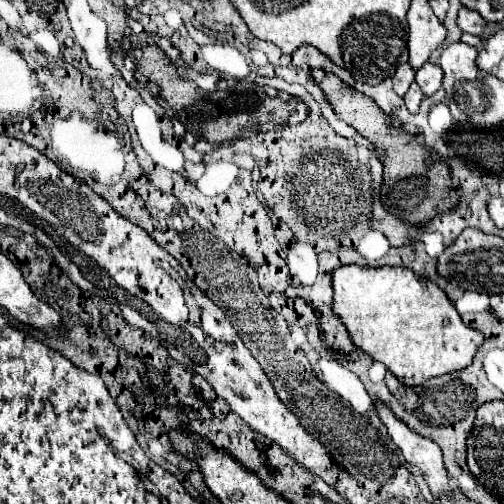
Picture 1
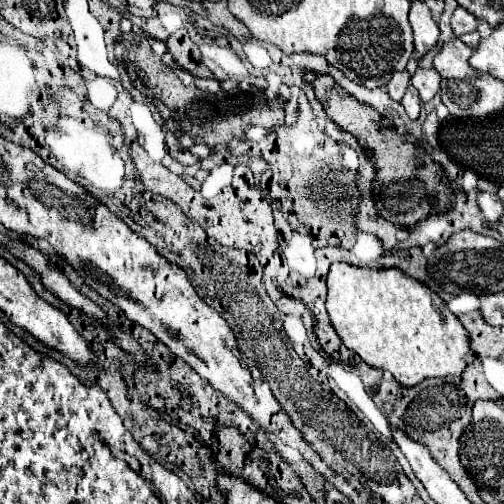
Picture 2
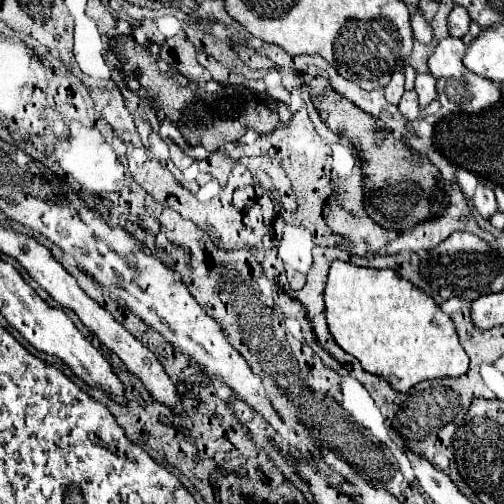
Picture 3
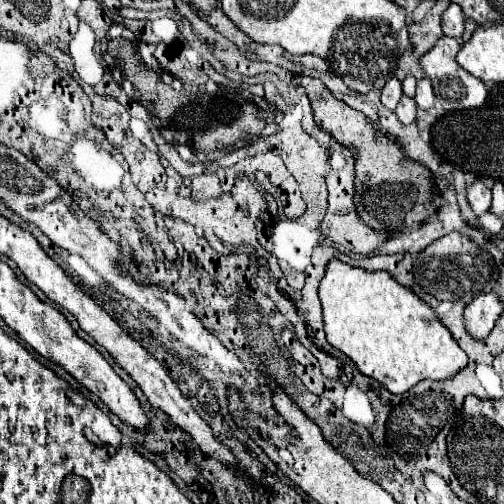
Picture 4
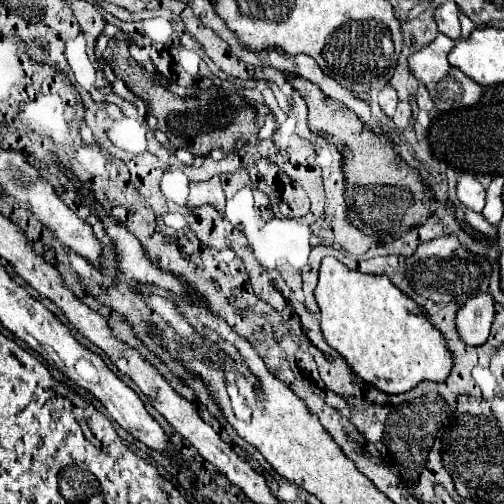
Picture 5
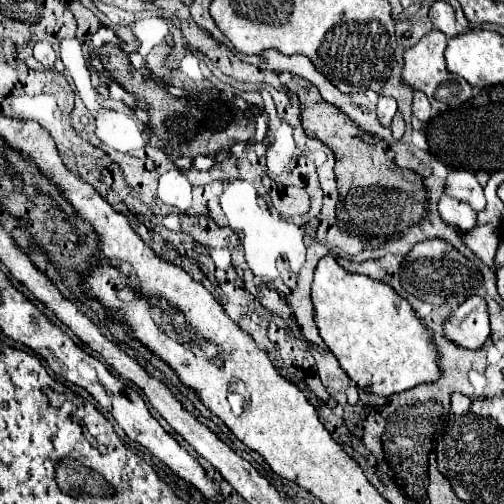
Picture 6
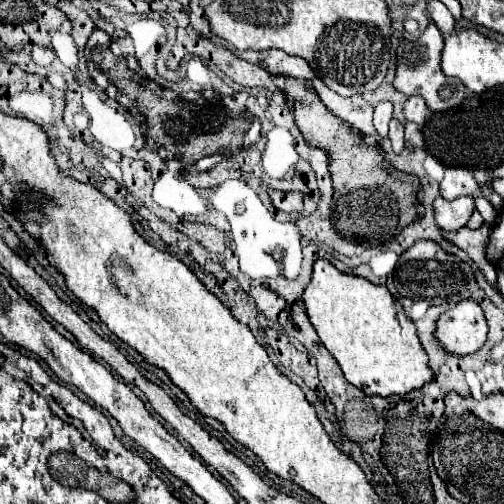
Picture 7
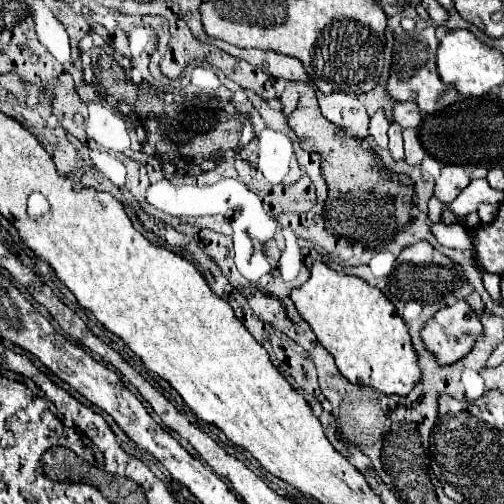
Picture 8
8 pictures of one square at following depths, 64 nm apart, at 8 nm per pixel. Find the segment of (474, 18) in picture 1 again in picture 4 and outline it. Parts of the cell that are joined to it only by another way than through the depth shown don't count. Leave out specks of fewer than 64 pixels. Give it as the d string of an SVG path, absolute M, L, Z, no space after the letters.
M450 4L444 12L442 12L442 32L446 36L452 36L452 38L462 38L462 32L464 32L464 12L460 10L458 4Z

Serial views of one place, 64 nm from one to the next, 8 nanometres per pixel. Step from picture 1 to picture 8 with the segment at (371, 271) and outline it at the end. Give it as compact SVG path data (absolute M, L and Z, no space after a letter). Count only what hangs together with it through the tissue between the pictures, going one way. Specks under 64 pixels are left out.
M314 262L310 278L290 292L300 316L310 324L322 348L326 348L342 376L352 384L372 386L382 394L408 396L420 380L416 352L408 328L394 304L368 282L334 272L322 262Z

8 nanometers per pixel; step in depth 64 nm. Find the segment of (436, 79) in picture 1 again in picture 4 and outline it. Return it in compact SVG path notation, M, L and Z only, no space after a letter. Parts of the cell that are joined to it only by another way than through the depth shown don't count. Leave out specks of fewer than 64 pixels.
M420 80L416 86L416 104L418 108L430 110L434 104L434 92L432 92L432 84L428 84L428 80Z

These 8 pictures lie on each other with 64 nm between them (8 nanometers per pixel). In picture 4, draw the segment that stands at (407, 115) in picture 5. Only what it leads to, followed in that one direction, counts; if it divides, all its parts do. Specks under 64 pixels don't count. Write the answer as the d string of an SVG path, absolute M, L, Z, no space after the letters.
M402 96L396 110L394 110L394 114L398 116L400 124L404 124L404 126L412 124L414 118L416 118L416 102L412 98L408 98L408 96Z

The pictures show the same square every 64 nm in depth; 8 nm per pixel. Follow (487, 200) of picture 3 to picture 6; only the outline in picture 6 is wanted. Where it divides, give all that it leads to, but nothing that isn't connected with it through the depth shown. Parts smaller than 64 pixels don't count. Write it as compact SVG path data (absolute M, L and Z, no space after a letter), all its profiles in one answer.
M450 170L444 180L444 192L452 198L468 202L476 212L482 212L486 208L484 190L478 184L476 176L468 170Z

